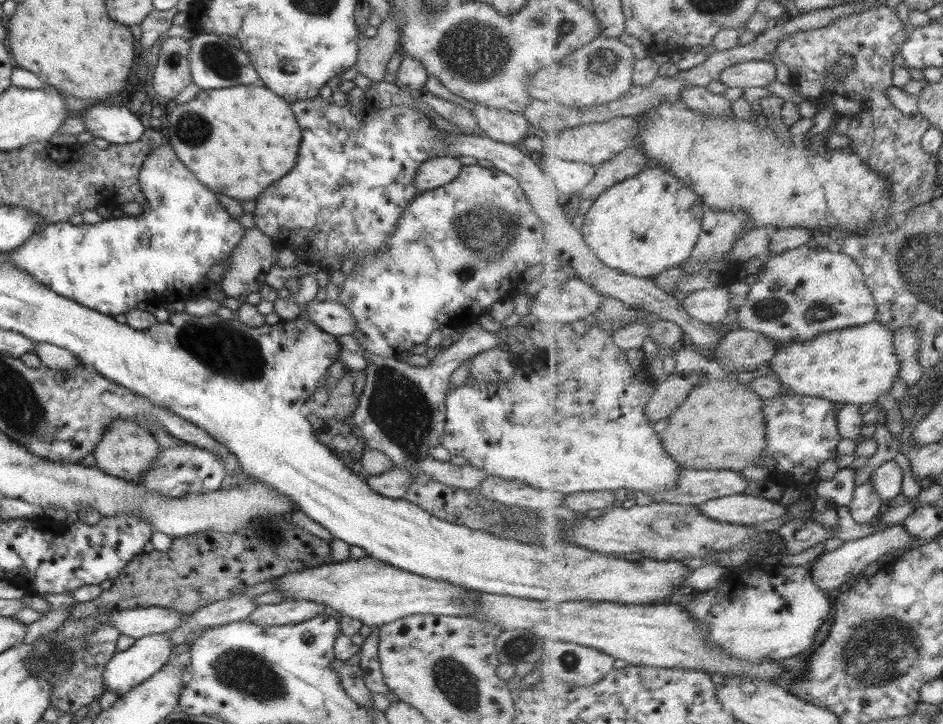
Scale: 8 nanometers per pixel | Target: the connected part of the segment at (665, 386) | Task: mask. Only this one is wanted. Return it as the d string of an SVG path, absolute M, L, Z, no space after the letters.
M675 378L675 380L663 381L659 386L659 394L655 395L649 402L646 415L652 424L669 418L691 394L691 390L696 388L696 384L687 378Z

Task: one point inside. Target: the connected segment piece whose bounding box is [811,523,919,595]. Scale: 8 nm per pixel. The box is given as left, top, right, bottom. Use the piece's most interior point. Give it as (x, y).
(832, 569)

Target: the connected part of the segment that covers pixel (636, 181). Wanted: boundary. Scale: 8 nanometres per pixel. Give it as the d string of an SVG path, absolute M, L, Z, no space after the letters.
M651 163L639 174L605 189L595 200L576 206L585 242L611 268L650 279L684 263L703 230L704 201L670 168Z

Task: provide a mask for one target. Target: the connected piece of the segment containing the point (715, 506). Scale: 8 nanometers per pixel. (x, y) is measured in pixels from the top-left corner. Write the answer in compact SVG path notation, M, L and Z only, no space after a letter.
M744 493L724 496L708 500L697 507L713 520L741 525L785 518L789 512L788 506L779 503L779 500L763 498L758 493L755 496Z

